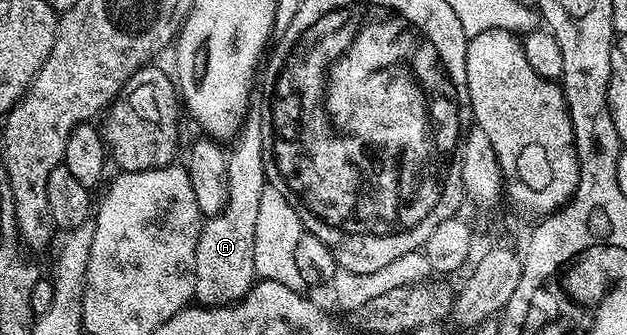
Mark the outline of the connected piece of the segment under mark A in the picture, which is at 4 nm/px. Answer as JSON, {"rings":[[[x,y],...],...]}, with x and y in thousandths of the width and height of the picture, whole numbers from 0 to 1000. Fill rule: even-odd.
{"rings":[[[394,346],[380,406],[372,412],[360,463],[364,499],[364,594],[360,615],[341,648],[327,651],[322,699],[313,725],[314,907],[370,910],[384,899],[408,836],[405,809],[405,716],[408,639],[415,630],[415,582],[424,561],[424,475],[418,439],[419,352]]]}

